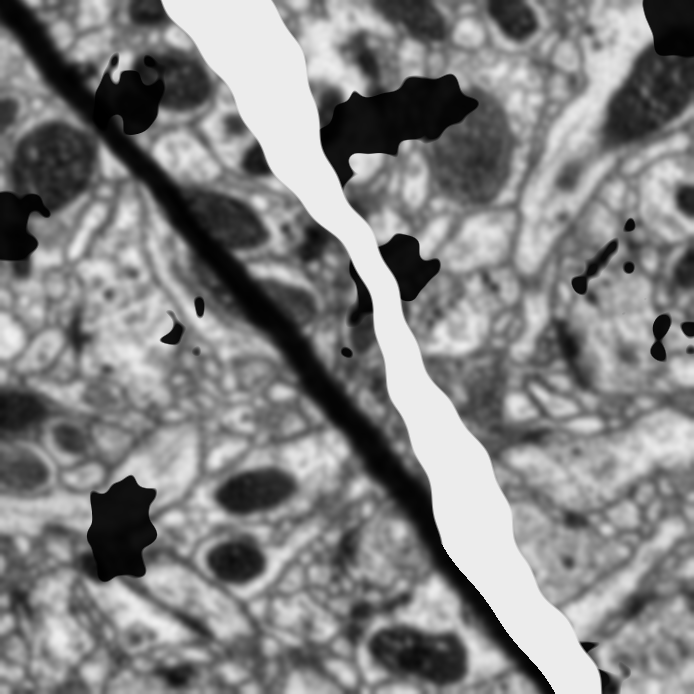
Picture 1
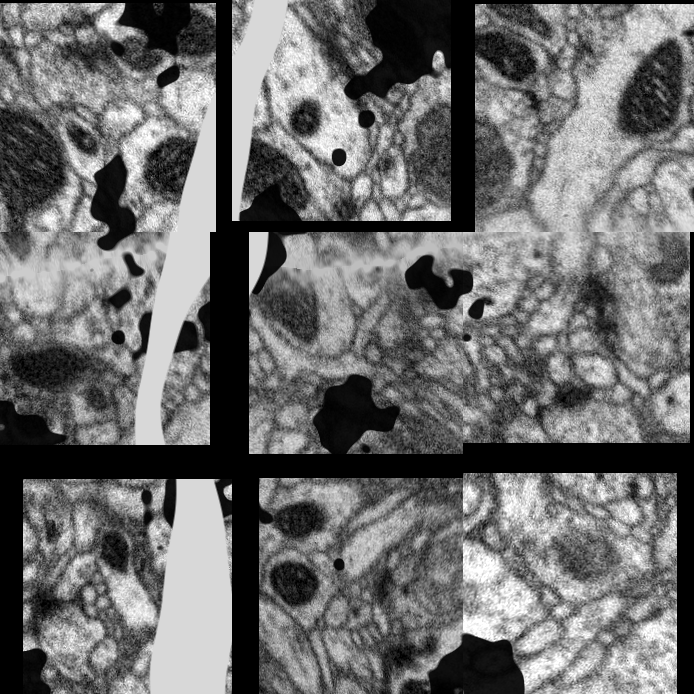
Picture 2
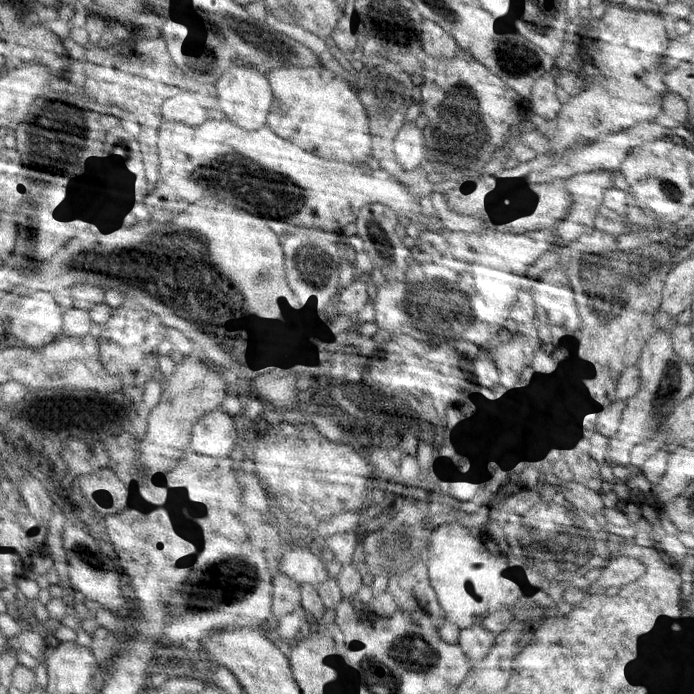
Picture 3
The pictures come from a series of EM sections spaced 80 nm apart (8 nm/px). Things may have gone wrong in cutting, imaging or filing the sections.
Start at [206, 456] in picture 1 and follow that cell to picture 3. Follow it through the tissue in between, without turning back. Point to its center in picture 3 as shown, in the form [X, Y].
[214, 436]

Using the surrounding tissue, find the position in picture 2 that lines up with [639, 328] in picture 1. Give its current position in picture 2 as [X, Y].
[681, 290]

